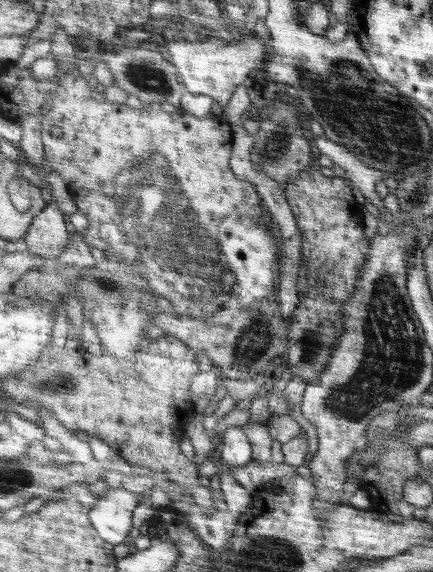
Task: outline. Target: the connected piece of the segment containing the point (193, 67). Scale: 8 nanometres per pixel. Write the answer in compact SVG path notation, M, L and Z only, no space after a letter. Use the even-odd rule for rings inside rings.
M214 35L205 39L184 39L180 37L178 40L170 40L165 46L166 52L170 54L169 61L178 68L179 74L183 77L182 84L185 86L185 90L192 94L207 94L213 99L213 102L220 104L223 114L235 88L243 84L250 72L256 68L264 68L266 64L266 51L268 51L266 44L262 40L248 35L245 35L239 42L226 42Z

